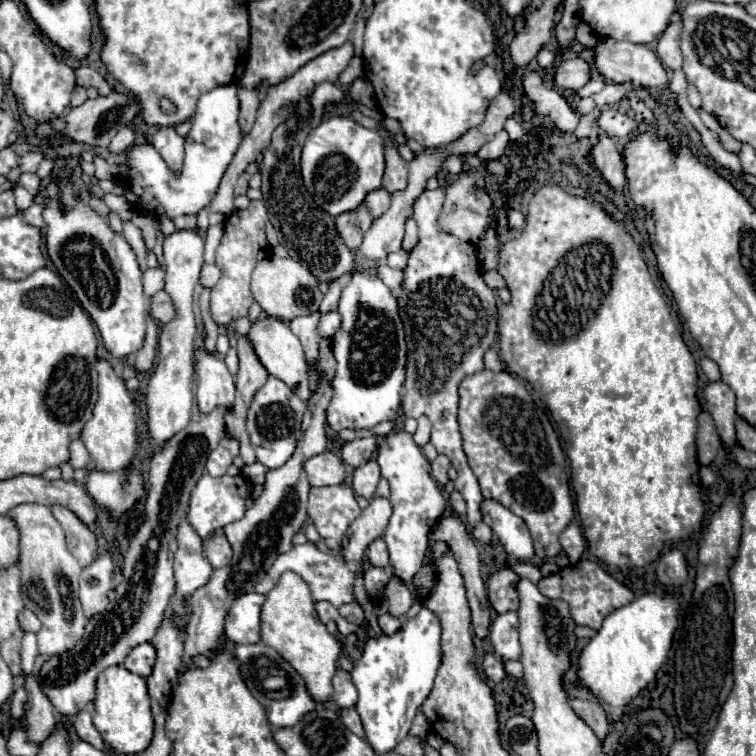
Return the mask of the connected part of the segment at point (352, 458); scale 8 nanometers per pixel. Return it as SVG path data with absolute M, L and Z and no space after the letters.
M366 436L356 438L352 442L346 442L342 446L342 460L350 466L362 466L372 458L372 452L376 450L376 438L378 436Z

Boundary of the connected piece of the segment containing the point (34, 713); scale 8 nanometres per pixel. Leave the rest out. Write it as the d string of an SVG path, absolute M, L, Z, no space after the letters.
M36 674L24 676L24 688L28 694L28 702L30 702L30 710L26 714L30 740L40 744L50 734L50 730L54 728L54 722L56 722L54 706L50 704L48 696L42 692Z

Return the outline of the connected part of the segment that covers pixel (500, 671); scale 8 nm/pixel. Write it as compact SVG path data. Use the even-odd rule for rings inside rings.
M486 654L484 660L482 660L482 670L486 674L486 678L490 678L492 682L500 682L506 672L504 672L504 664L500 658L494 658L492 654Z

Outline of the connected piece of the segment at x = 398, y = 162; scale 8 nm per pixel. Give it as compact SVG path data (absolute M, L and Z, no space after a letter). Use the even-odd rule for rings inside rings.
M386 138L386 172L384 172L384 184L386 192L394 194L406 188L406 162L400 158L392 142Z

